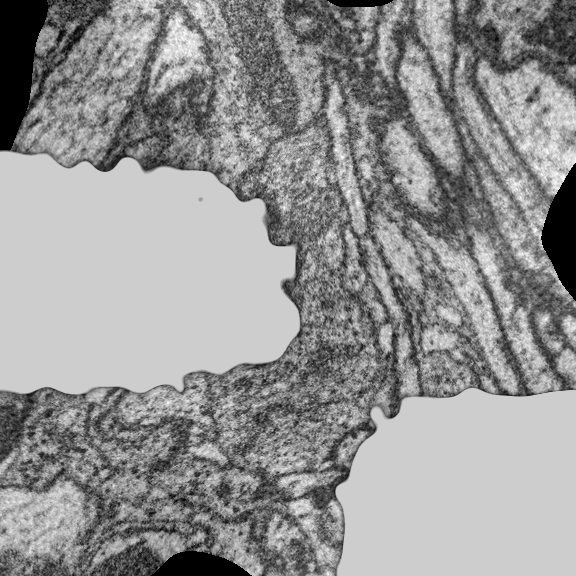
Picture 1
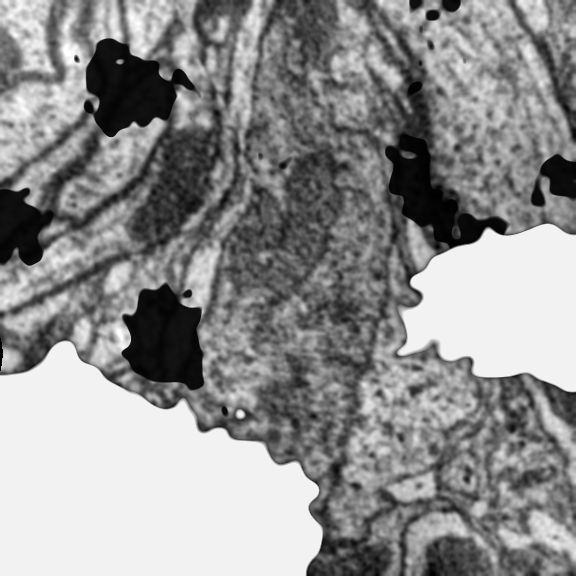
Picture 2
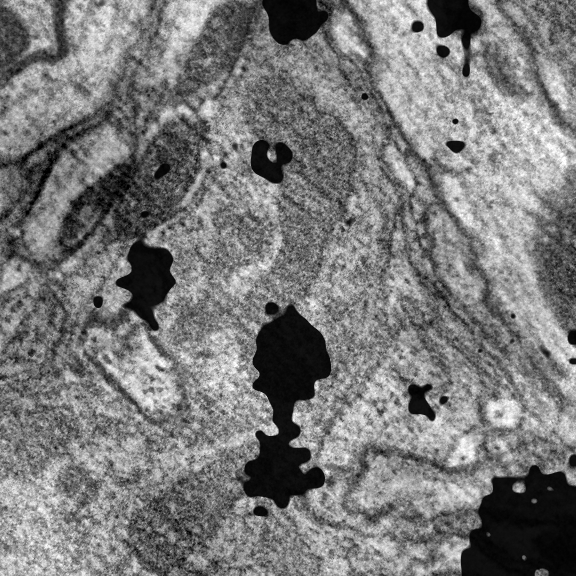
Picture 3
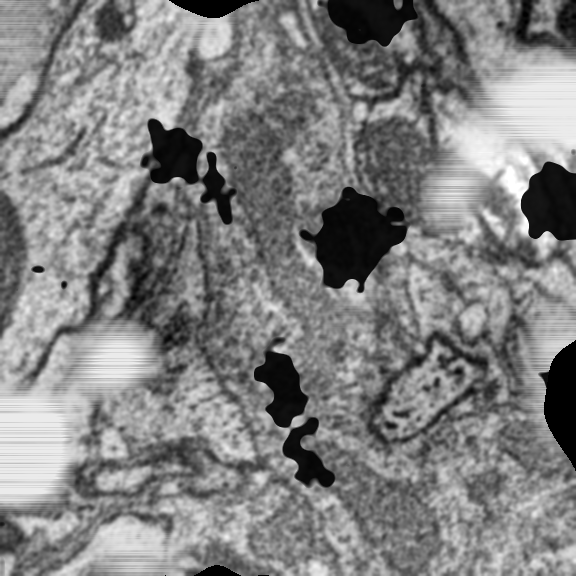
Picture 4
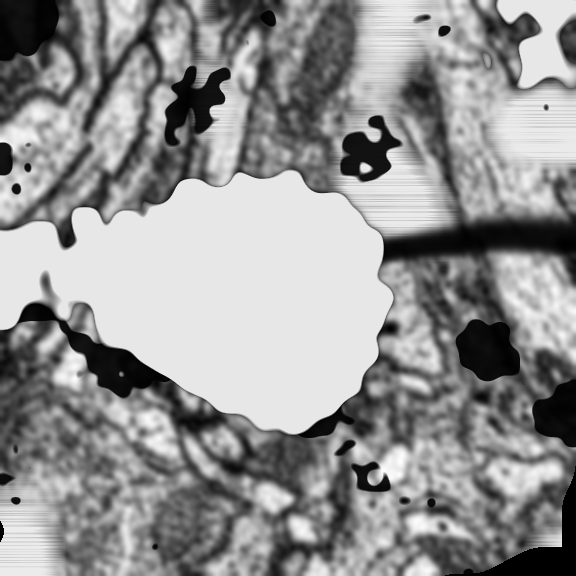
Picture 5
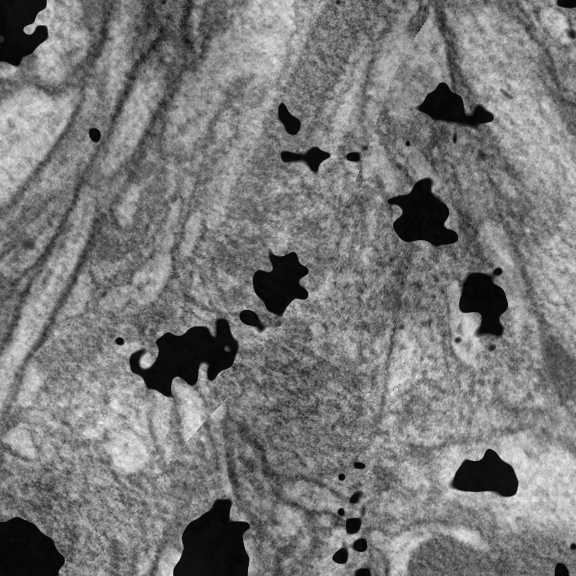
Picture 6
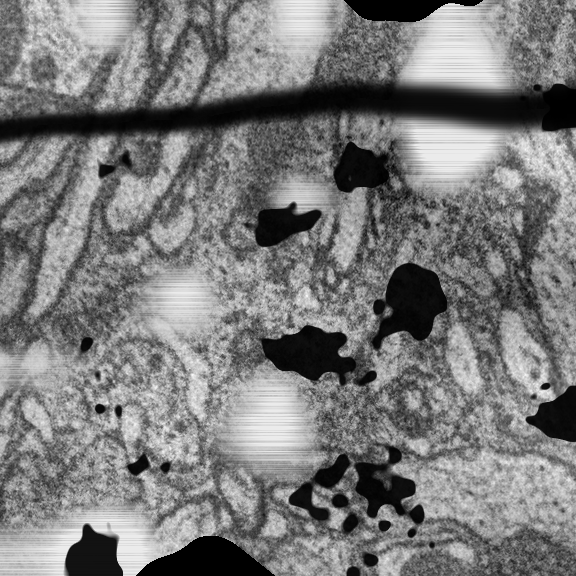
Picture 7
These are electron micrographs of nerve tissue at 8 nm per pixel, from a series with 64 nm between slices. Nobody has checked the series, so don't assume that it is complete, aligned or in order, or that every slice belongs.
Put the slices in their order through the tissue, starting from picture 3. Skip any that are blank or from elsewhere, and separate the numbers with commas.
3, 4, 2, 5, 1, 6, 7

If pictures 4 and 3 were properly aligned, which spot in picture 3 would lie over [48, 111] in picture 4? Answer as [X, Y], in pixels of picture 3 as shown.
[533, 110]

